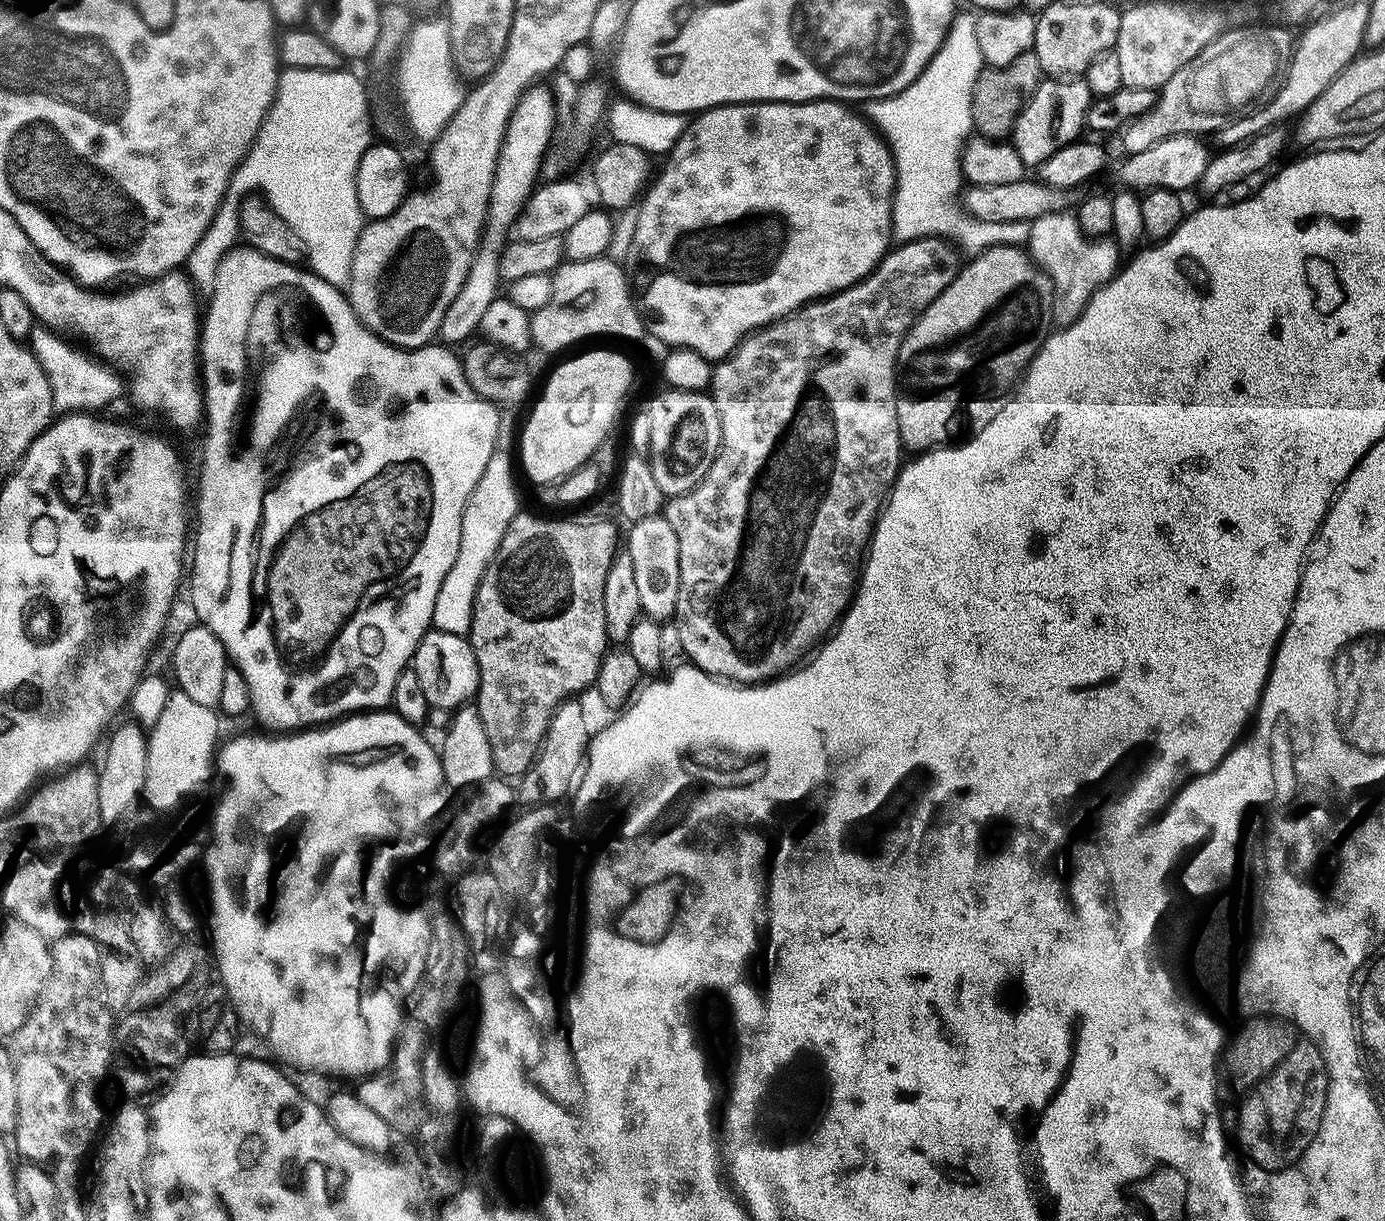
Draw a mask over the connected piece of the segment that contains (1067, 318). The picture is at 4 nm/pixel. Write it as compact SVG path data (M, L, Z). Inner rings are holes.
M1067 210L1051 212L1048 216L1031 221L1031 225L1027 251L1052 279L1052 285L1056 287L1054 317L1060 323L1057 325L1067 326L1084 313L1099 288L1112 283L1122 267L1120 247L1112 238L1091 239L1085 236L1077 217Z

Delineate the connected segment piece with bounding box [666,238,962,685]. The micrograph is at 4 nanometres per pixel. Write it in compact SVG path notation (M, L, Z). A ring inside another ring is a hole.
M939 238L901 243L889 251L880 265L872 271L872 275L863 280L861 284L855 284L853 288L845 292L840 292L837 296L828 296L825 300L816 300L812 304L805 304L804 307L799 308L794 314L787 316L786 319L779 320L778 323L771 324L768 328L762 328L759 332L753 332L748 339L740 343L740 347L733 350L730 356L719 361L713 367L710 395L713 402L718 406L718 418L722 422L722 446L720 447L720 453L714 462L714 466L710 466L710 474L706 474L706 478L702 478L702 482L693 492L687 492L684 496L671 497L666 504L666 517L670 526L674 528L675 537L678 538L678 557L681 562L680 589L678 590L677 600L674 605L674 623L678 628L678 632L681 634L685 657L695 667L701 668L707 676L715 676L725 682L734 684L767 684L768 681L777 679L793 671L797 666L803 665L806 658L811 657L819 649L822 641L835 629L847 611L848 605L853 599L858 587L858 577L862 572L861 564L872 543L872 534L876 531L876 521L879 520L880 513L884 511L884 505L892 491L892 486L896 483L896 477L901 471L902 461L905 459L903 456L906 456L906 449L902 441L900 441L900 431L898 430L898 398L896 397L900 347L904 339L907 338L908 331L915 326L921 314L940 297L942 290L946 290L946 286L950 286L950 282L954 282L957 272L962 267L962 260L959 260L959 258L961 259L957 249L949 241Z

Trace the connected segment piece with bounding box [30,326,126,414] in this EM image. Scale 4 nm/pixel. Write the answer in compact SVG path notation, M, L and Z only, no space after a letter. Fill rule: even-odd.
M37 326L32 331L30 349L39 360L42 370L50 380L53 391L53 406L60 414L100 414L120 395L125 395L126 380L119 371L105 366L99 359L93 358L87 351L79 352L72 344L67 344L63 335L53 329Z

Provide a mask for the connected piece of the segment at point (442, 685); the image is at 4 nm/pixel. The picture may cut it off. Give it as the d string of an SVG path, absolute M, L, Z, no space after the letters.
M430 630L416 651L412 669L431 709L454 712L471 703L480 688L480 671L472 643L463 636Z

